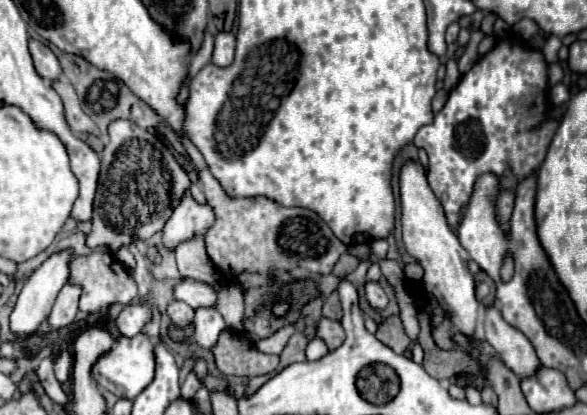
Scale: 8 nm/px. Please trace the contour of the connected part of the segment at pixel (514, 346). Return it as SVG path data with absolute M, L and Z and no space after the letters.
M488 306L484 316L486 340L504 358L504 364L520 378L532 376L540 368L540 360L528 338L518 328L510 326L496 306Z

